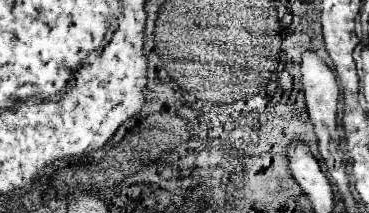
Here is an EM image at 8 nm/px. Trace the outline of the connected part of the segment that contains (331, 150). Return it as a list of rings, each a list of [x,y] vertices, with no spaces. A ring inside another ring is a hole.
[[[305,50],[301,54],[301,84],[303,84],[303,92],[305,92],[305,100],[307,100],[307,112],[309,112],[311,124],[315,126],[315,134],[319,140],[319,152],[321,152],[323,160],[327,160],[327,166],[331,170],[341,172],[341,164],[331,162],[331,160],[343,160],[343,156],[337,148],[339,146],[339,132],[337,132],[339,86],[337,86],[337,80],[335,80],[335,74],[331,72],[331,68],[315,50]]]

